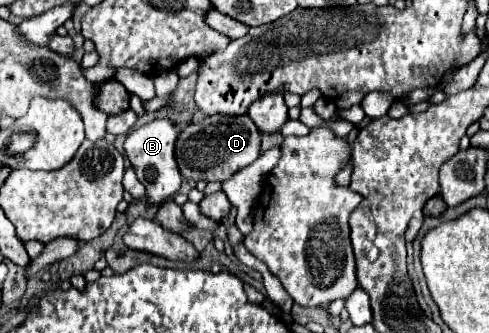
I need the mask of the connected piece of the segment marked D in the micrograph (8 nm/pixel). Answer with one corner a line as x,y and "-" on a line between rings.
212,115
198,123
188,125
178,141
176,141
176,161
182,177
192,181
226,181
232,173
244,169
252,161
258,159
262,133
252,123
248,115
228,117
228,115

